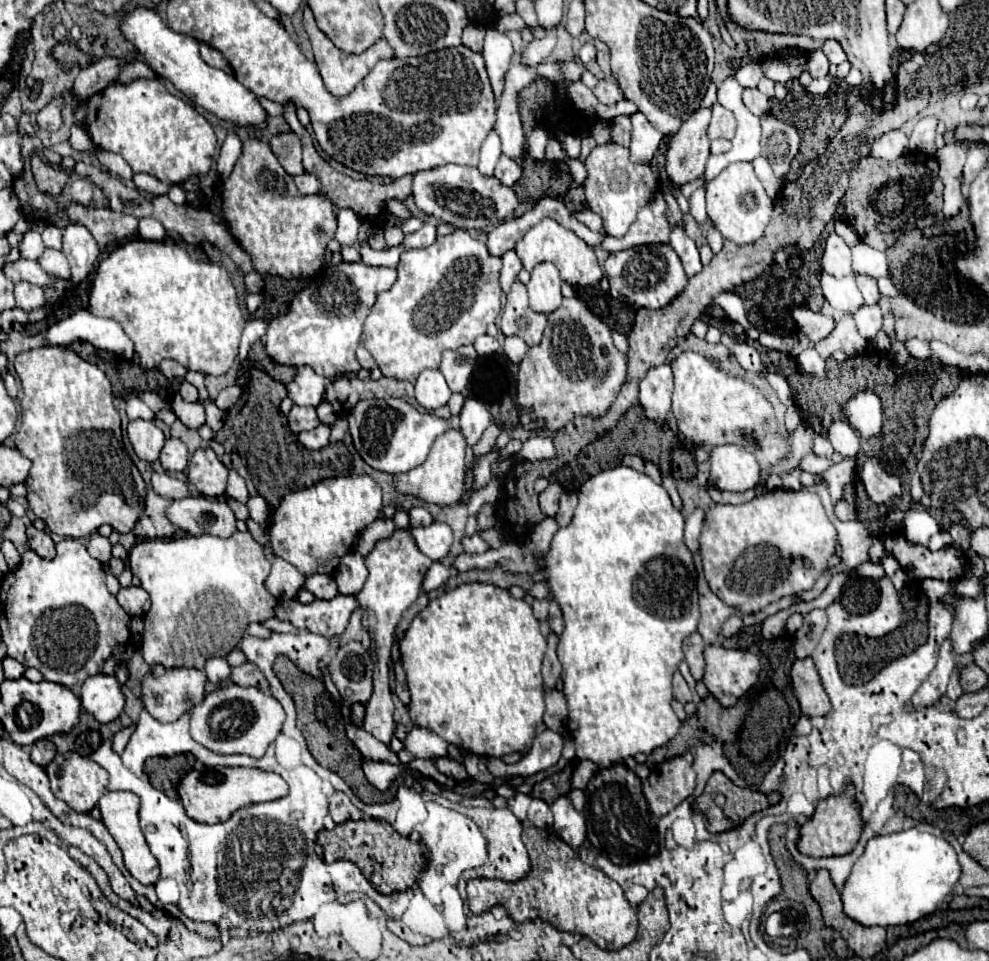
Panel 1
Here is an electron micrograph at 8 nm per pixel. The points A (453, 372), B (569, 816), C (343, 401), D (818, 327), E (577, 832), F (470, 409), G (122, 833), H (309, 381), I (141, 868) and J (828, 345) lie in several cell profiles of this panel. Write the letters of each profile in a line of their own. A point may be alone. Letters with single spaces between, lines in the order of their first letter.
A
B E
C
D
F
G I
H
J

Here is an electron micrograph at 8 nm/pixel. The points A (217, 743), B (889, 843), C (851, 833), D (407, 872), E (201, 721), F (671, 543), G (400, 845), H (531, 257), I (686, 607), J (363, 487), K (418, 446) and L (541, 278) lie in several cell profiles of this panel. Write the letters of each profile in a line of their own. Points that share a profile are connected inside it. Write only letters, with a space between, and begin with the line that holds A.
A E
B
C
D G
F I
H
J
K
L

